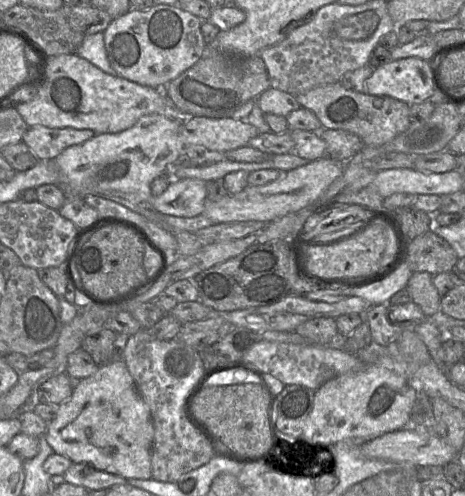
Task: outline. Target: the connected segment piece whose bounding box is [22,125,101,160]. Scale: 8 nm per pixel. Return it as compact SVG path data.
M35 125L29 127L26 133L23 135L22 141L27 144L27 146L34 152L39 160L47 160L47 159L56 159L58 155L60 155L65 149L81 144L90 138L96 136L97 134L93 130L90 129L75 129L75 128L48 128L42 125Z

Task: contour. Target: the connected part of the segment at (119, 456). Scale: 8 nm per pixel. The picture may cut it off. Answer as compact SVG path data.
M112 360L99 366L93 375L75 381L71 397L59 405L56 417L48 422L45 437L55 453L70 459L72 463L87 463L127 480L152 478L154 424L150 408L137 392L124 360Z

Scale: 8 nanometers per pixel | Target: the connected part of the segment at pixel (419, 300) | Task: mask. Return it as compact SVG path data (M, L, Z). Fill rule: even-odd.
M413 272L405 288L412 302L416 303L428 318L435 318L440 314L441 296L432 279L433 276L428 272Z

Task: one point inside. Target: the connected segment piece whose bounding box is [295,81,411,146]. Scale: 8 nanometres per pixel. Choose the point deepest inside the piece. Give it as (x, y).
(376, 120)

